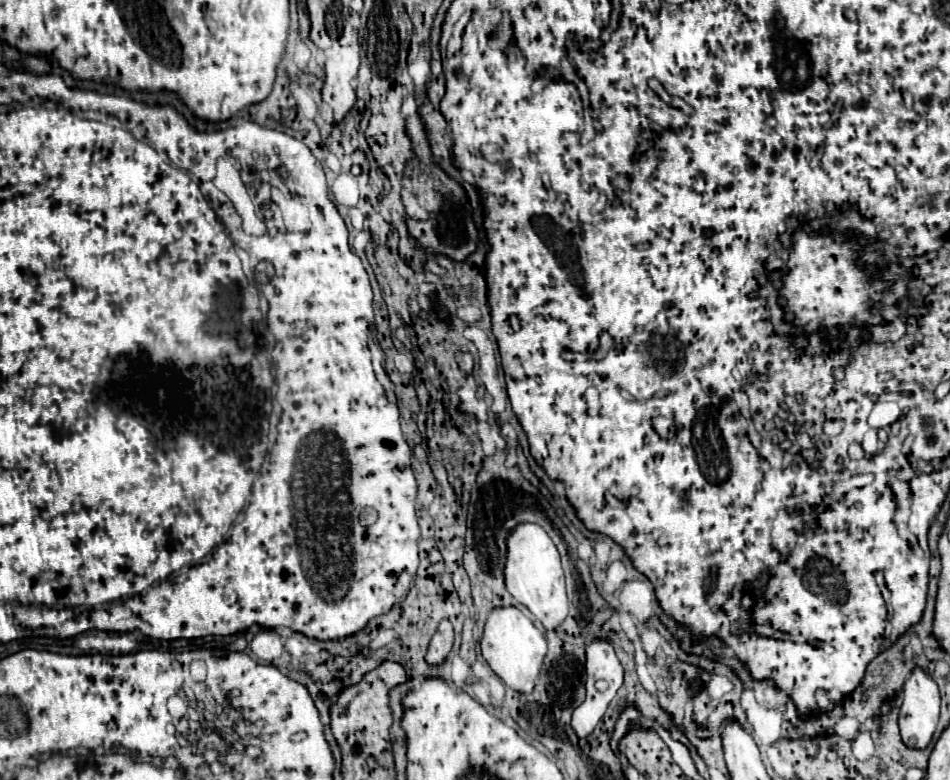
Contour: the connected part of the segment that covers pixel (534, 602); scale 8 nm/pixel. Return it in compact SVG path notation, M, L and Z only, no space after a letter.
M522 523L512 531L508 539L508 559L504 577L512 597L518 603L526 605L530 613L544 625L544 629L556 629L566 619L568 597L564 587L564 573L560 567L560 555L542 527L534 523Z

